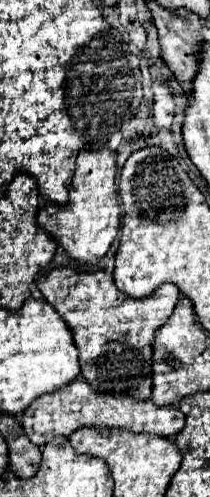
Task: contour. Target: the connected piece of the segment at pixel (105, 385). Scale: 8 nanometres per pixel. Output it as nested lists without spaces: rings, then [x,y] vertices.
[[[57,267],[39,279],[39,289],[71,327],[79,349],[81,377],[85,381],[109,395],[131,395],[135,399],[151,397],[151,345],[157,327],[169,319],[179,299],[179,291],[173,283],[157,287],[149,299],[129,299],[129,295],[115,287],[113,275],[103,269]]]

